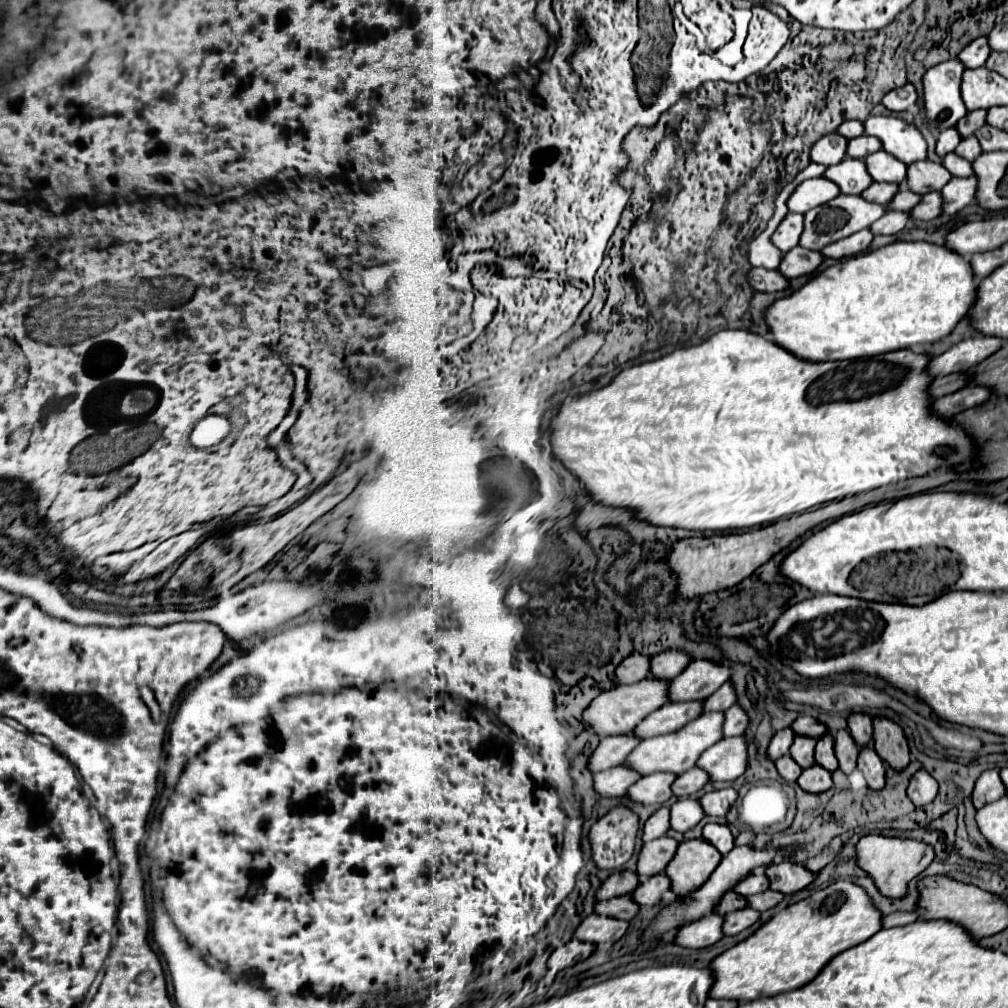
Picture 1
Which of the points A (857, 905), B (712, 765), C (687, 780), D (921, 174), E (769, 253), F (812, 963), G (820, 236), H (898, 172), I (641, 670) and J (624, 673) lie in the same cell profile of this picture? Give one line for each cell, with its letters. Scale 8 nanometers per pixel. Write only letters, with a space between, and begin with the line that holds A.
A F
B
C
D
E
G
H
I J

